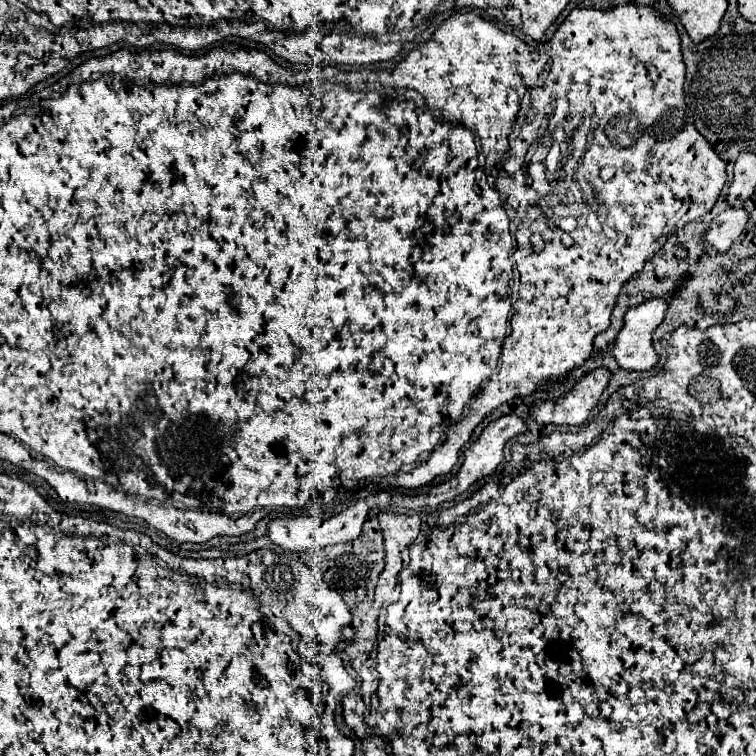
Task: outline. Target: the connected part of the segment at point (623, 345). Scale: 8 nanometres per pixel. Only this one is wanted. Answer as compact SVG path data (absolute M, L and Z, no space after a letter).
M650 299L638 307L628 309L624 327L614 343L614 357L622 369L650 371L658 363L658 353L652 345L652 333L662 323L668 301Z

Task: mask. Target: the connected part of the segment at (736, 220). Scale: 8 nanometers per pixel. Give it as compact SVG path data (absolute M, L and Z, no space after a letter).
M726 209L710 225L706 233L706 243L718 251L728 251L730 245L746 231L750 215L744 209Z

